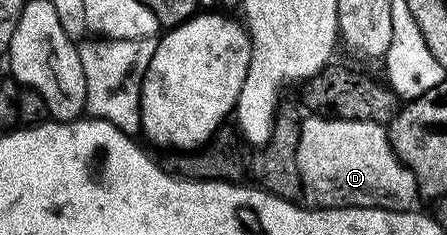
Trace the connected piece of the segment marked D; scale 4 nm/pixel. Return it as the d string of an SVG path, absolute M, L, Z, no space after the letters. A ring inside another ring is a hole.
M306 115L301 121L297 160L304 199L309 199L306 201L314 208L386 208L408 212L418 207L415 174L395 154L386 125L376 120Z

